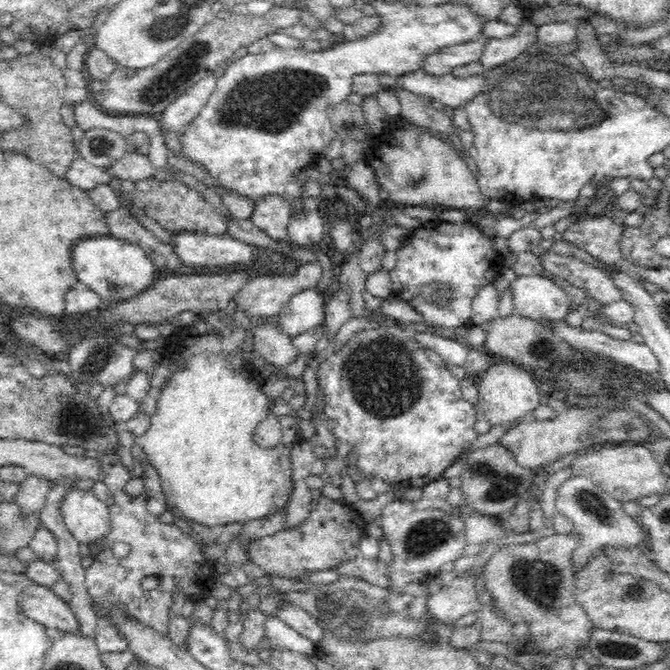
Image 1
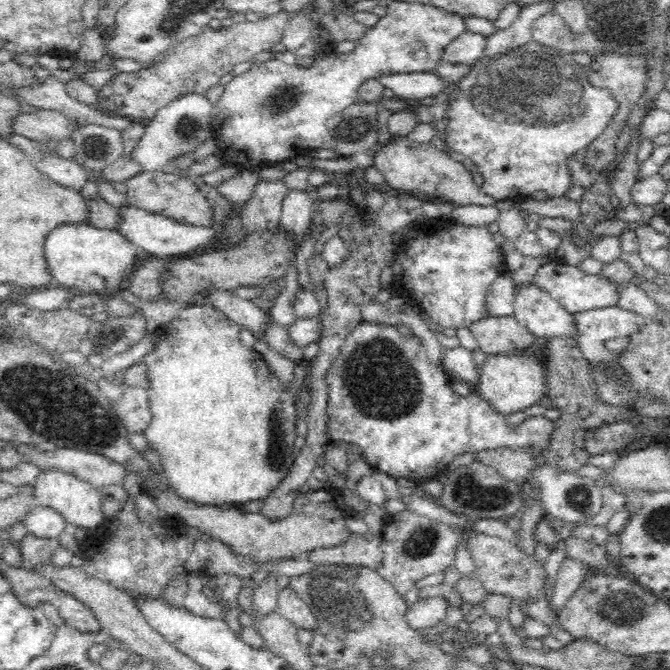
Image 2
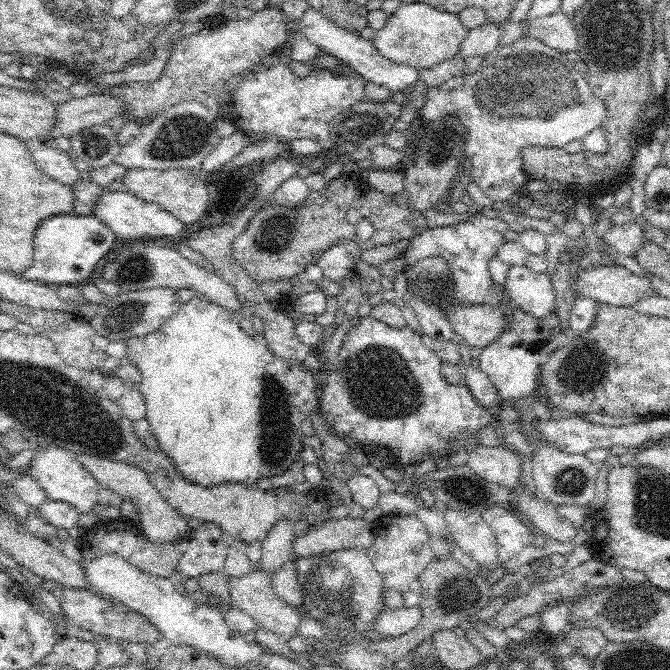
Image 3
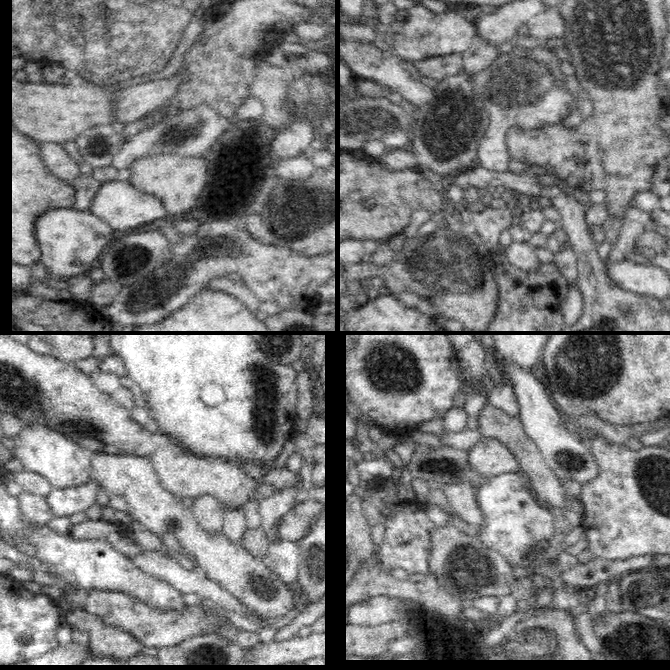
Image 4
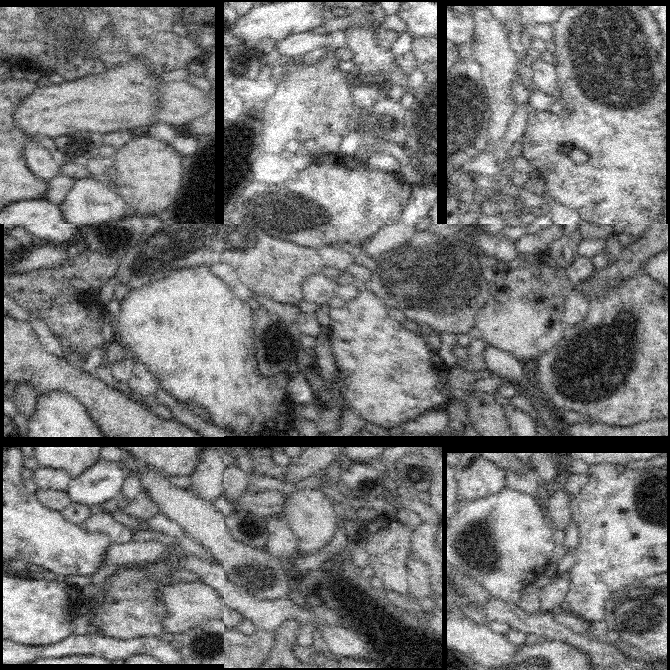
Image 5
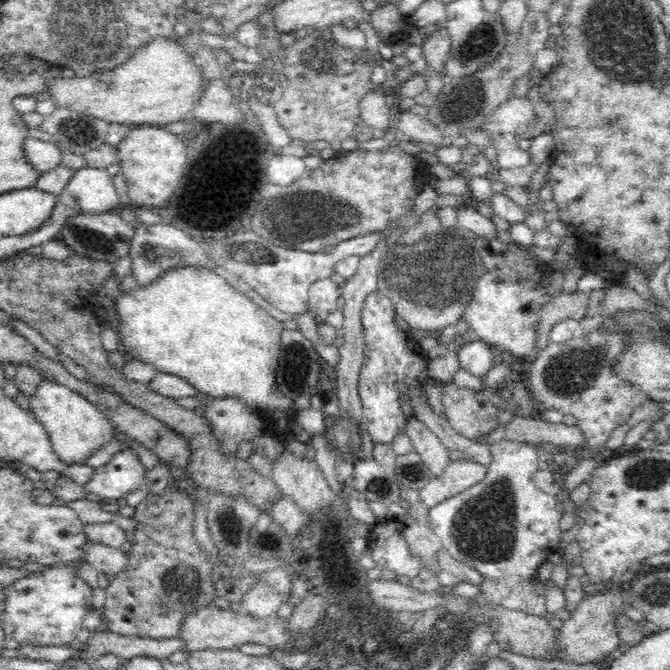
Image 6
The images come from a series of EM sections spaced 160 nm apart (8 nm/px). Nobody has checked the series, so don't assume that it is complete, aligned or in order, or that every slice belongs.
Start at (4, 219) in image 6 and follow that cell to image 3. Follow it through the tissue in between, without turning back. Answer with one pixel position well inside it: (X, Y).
(67, 247)

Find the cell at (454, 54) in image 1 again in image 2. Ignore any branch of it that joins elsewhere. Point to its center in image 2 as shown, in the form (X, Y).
(469, 48)

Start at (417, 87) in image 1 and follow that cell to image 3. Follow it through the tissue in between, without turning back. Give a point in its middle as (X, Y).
(360, 53)

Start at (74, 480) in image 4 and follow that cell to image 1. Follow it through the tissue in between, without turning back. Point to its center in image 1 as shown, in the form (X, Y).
(86, 514)

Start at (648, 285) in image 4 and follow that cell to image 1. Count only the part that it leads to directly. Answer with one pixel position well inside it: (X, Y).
(536, 296)

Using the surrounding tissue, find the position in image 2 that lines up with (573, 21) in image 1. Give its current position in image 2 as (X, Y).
(557, 15)

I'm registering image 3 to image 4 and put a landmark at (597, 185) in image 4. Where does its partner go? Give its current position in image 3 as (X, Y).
(601, 196)

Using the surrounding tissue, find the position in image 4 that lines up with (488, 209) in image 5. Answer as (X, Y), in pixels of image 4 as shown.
(502, 189)

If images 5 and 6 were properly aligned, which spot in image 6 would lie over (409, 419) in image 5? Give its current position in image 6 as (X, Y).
(405, 434)

